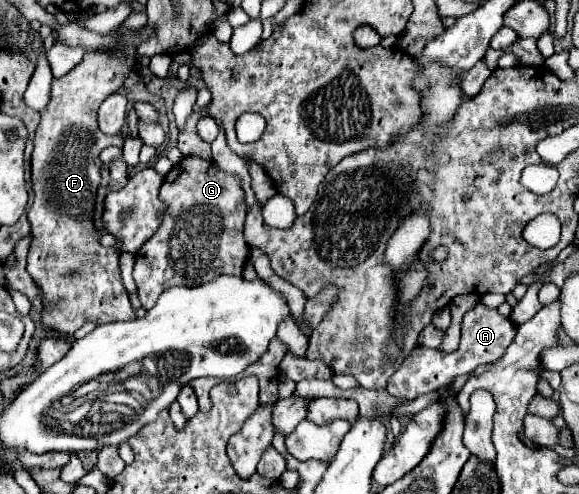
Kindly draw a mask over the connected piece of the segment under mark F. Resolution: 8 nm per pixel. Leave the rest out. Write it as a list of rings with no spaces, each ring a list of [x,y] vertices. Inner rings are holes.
[[[127,30],[119,42],[113,54],[105,52],[85,52],[85,58],[75,70],[71,70],[63,78],[53,80],[53,92],[51,92],[51,102],[47,110],[41,114],[41,124],[37,128],[35,136],[35,148],[33,148],[33,192],[35,192],[35,202],[27,212],[29,224],[31,224],[31,248],[27,254],[27,272],[31,278],[41,286],[43,292],[43,302],[45,302],[45,312],[43,312],[43,324],[49,328],[55,328],[61,334],[73,336],[85,322],[119,322],[119,320],[135,320],[133,306],[129,302],[129,294],[121,284],[121,274],[119,274],[119,252],[113,248],[103,248],[99,244],[99,232],[93,228],[93,204],[95,204],[95,194],[97,186],[101,180],[101,160],[99,152],[105,146],[113,144],[123,144],[121,136],[107,136],[99,130],[97,126],[97,110],[101,102],[115,94],[125,76],[133,70],[137,64],[137,54],[135,46],[147,38],[147,30]]]

